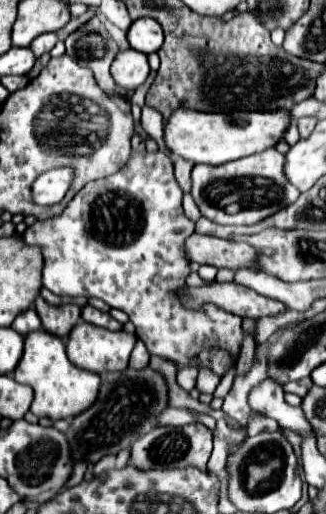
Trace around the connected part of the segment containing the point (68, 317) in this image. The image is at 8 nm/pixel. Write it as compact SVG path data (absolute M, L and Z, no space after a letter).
M36 297L34 309L42 319L42 329L60 337L60 339L66 339L68 333L72 331L72 327L80 321L80 307L78 305L54 307L54 305L48 305L42 297Z

